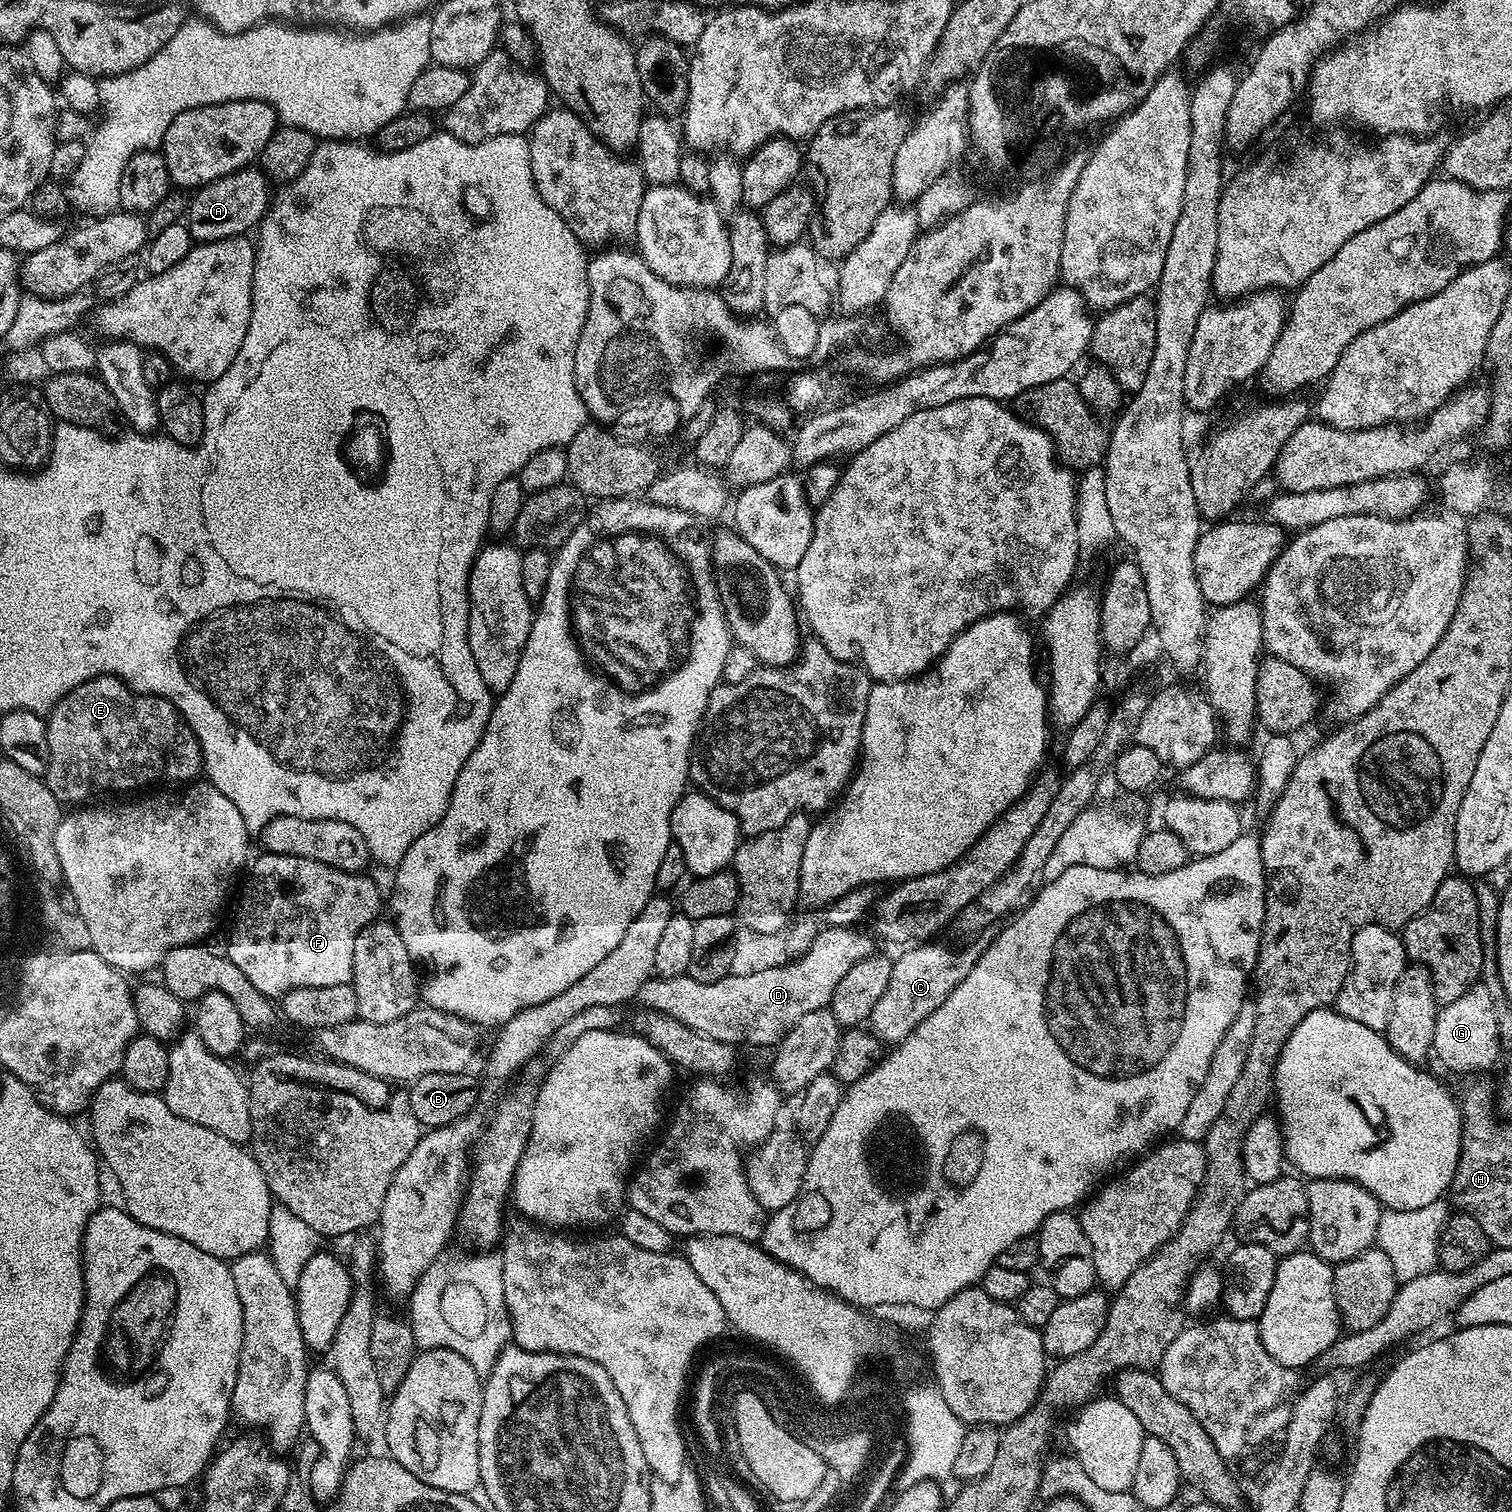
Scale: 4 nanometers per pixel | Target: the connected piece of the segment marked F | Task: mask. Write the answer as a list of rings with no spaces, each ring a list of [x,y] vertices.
[[[260,854],[247,869],[248,881],[236,904],[236,917],[227,929],[230,962],[266,997],[279,998],[298,986],[342,986],[352,979],[354,942],[366,925],[381,915],[380,888],[358,872],[334,870],[301,856]]]

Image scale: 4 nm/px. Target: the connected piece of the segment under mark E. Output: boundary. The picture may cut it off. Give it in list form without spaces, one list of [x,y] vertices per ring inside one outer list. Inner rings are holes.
[[[95,676],[67,692],[47,713],[46,742],[48,767],[42,779],[64,806],[80,806],[103,792],[132,792],[163,780],[192,782],[204,767],[198,738],[172,701],[136,692],[116,676]]]

